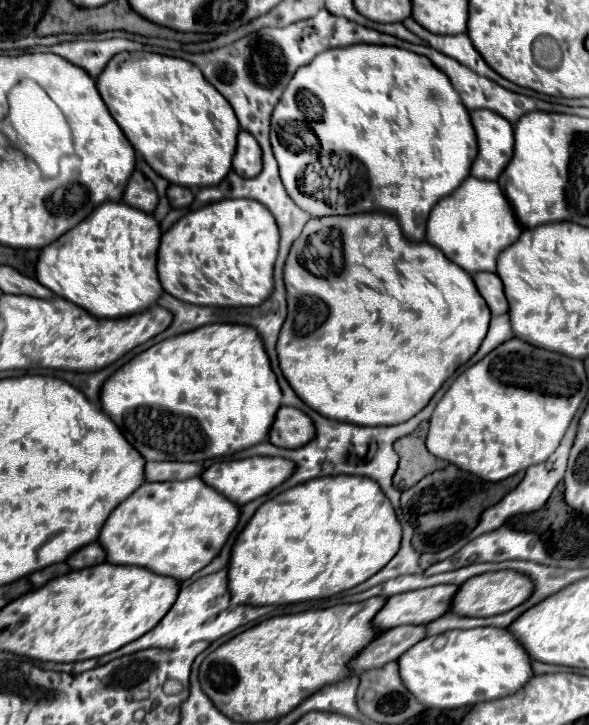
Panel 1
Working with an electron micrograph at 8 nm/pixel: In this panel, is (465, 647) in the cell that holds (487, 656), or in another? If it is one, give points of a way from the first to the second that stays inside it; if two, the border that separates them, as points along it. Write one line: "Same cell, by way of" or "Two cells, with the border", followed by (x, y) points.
Same cell, by way of (476, 654)

